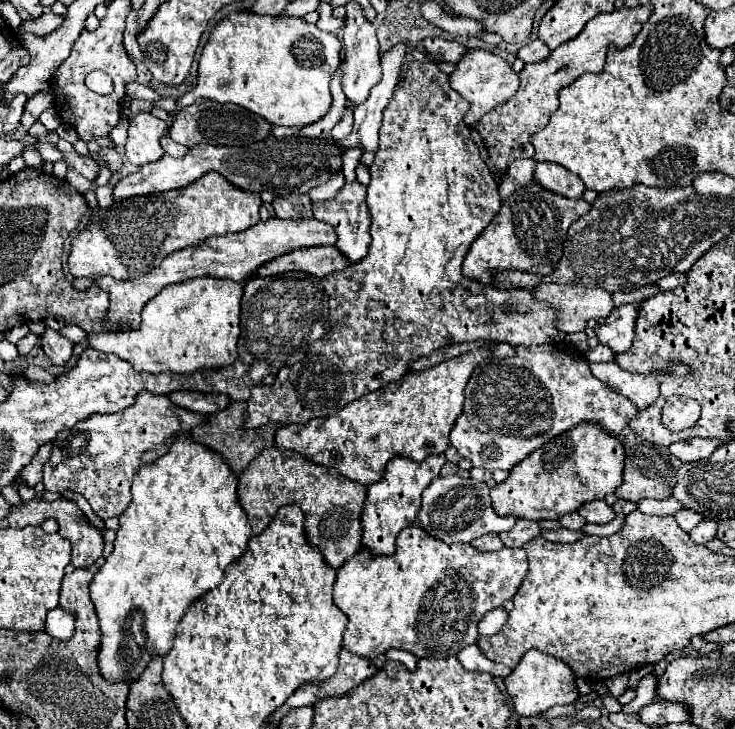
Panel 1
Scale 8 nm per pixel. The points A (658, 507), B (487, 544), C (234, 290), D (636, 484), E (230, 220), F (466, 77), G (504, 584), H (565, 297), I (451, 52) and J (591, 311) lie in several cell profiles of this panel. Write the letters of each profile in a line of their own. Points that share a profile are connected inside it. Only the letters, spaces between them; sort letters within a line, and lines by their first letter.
A
B
C
D
E
F
G
H J
I

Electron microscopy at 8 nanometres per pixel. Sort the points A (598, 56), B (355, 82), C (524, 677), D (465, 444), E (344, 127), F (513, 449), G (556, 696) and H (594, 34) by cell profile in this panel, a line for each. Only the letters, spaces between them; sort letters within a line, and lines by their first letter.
A H
B
C G
D F
E

